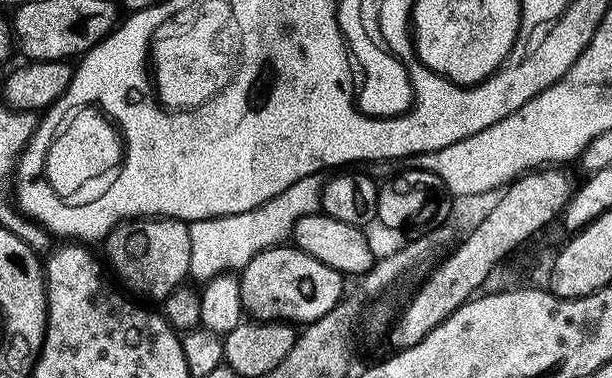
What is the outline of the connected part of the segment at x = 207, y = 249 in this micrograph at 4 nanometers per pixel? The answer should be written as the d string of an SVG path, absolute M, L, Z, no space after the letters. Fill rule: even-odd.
M318 176L296 180L284 192L255 210L229 214L223 218L206 218L189 225L191 234L190 274L209 280L227 272L241 271L252 256L270 246L281 245L290 235L300 216L319 213L322 204L323 179Z

